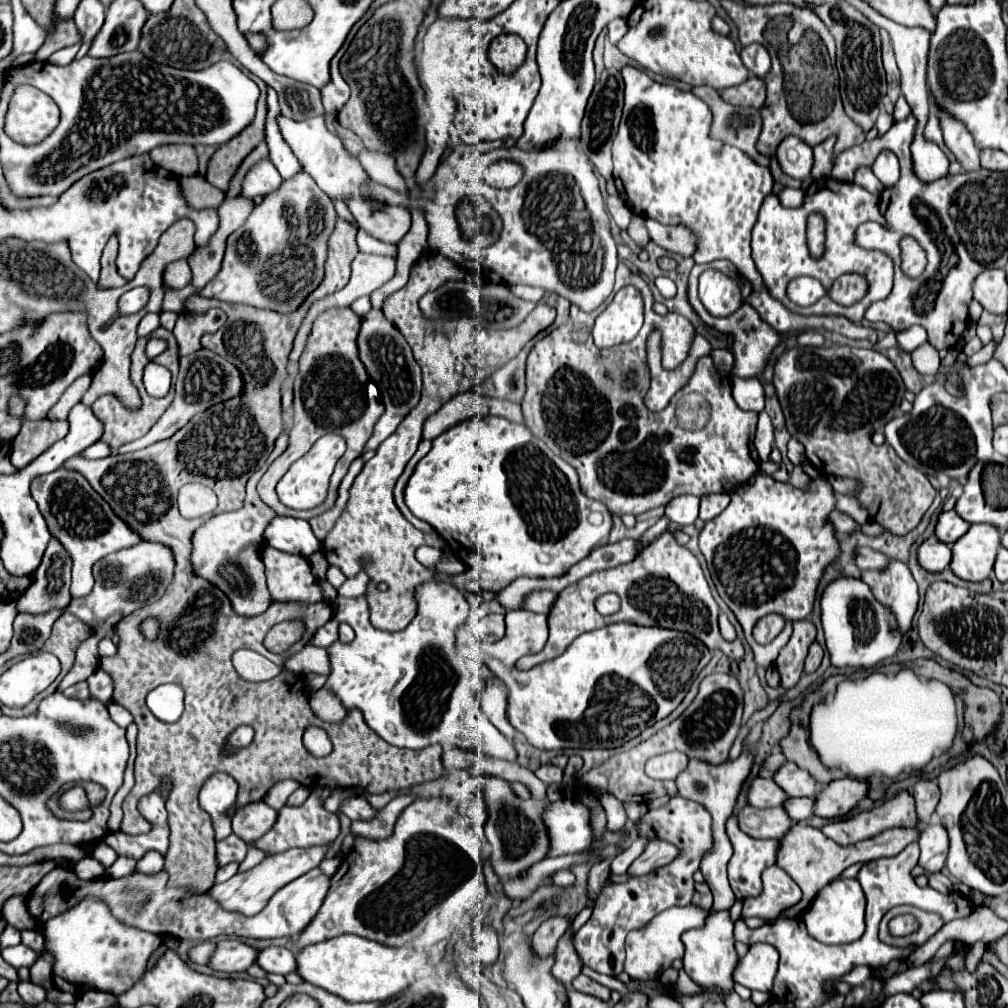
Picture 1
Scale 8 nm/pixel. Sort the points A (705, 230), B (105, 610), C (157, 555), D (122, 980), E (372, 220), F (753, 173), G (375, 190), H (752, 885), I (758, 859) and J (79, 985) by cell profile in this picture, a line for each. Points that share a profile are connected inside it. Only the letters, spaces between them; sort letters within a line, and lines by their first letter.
A F
B C
D J
E
G
H I

